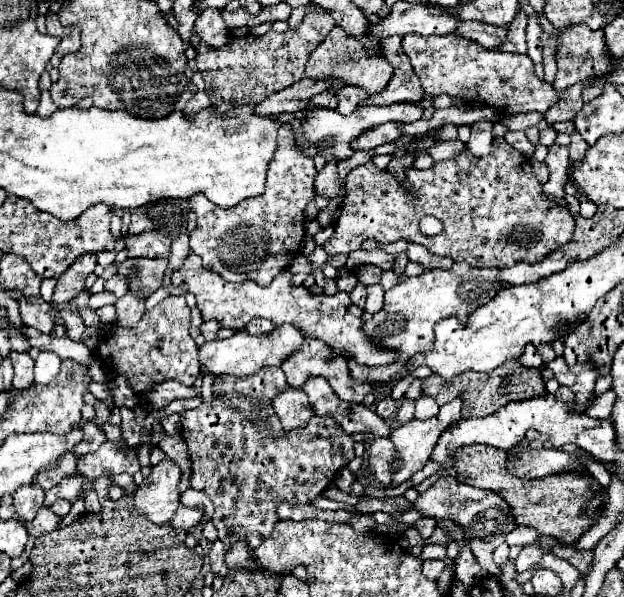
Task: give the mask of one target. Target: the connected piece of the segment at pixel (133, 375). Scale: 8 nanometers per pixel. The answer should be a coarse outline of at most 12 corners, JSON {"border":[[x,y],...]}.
{"border":[[170,295],[94,349],[142,399],[160,381],[194,385],[190,307]]}

